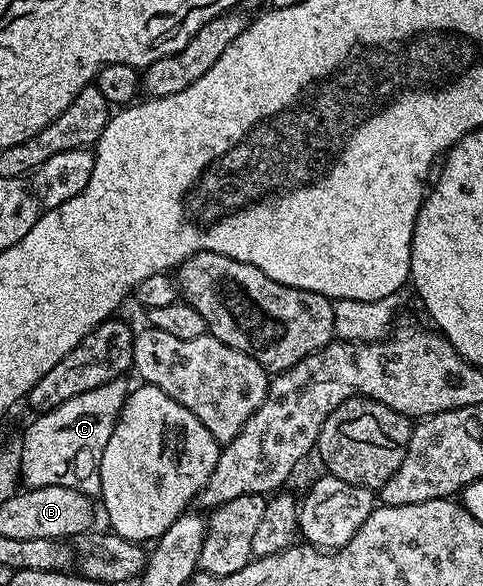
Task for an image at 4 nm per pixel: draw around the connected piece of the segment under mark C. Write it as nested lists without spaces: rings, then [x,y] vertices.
[[[116,378],[83,396],[75,396],[54,410],[36,415],[37,419],[26,428],[21,444],[21,477],[26,487],[66,486],[90,496],[101,492],[101,461],[103,448],[111,440],[119,412],[131,389],[125,378]]]

